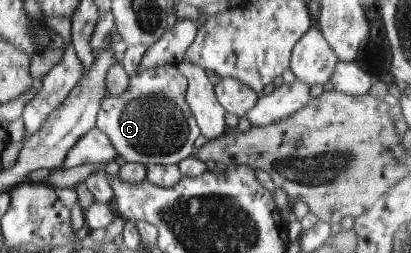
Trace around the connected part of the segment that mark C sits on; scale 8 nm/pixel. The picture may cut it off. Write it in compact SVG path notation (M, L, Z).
M176 64L138 70L134 76L129 77L128 88L122 95L108 96L102 100L95 127L108 136L118 156L122 156L127 163L176 165L196 152L194 144L201 134L194 113L186 101L186 88L186 76L182 75Z

